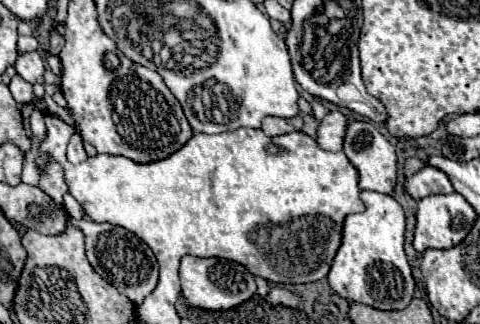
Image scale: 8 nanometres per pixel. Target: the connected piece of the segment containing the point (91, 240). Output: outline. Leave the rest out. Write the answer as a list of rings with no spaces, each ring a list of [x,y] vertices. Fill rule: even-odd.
[[[71,220],[71,222],[75,228],[83,230],[85,234],[87,258],[91,266],[103,276],[103,280],[113,284],[119,292],[123,292],[129,300],[133,300],[135,306],[139,306],[157,286],[159,266],[157,266],[157,260],[151,248],[143,240],[139,240],[135,234],[127,232],[121,226],[97,224],[91,220]]]

